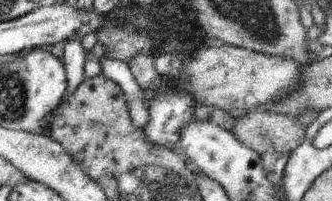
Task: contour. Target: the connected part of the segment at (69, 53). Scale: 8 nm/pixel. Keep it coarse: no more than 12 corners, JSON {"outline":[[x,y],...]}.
{"outline":[[80,37],[65,38],[60,59],[67,80],[62,99],[84,80]]}

